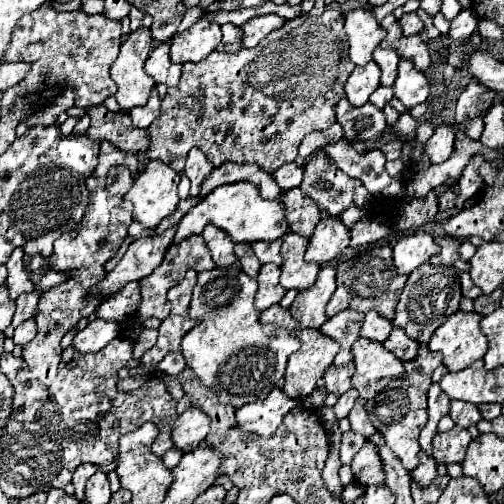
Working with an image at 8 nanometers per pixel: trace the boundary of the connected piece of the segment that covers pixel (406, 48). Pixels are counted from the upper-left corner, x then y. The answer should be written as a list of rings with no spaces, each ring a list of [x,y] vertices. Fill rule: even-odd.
[[[392,14],[386,16],[386,18],[380,22],[380,26],[388,32],[388,36],[380,42],[382,48],[386,48],[386,46],[394,48],[404,60],[412,60],[412,64],[414,64],[416,70],[424,72],[426,76],[432,76],[434,68],[432,68],[430,52],[428,52],[426,44],[422,42],[422,38],[420,38],[418,34],[414,34],[414,36],[404,36],[402,30],[400,30],[400,26],[398,26],[398,20],[396,20]]]

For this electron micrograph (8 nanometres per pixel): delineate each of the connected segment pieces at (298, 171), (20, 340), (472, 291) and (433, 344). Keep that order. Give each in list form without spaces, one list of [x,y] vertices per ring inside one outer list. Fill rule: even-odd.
[[[294,162],[284,164],[284,166],[280,166],[278,170],[272,172],[274,182],[276,182],[280,188],[284,188],[284,190],[294,188],[294,186],[300,186],[300,182],[302,182],[302,174],[304,174],[304,170],[302,170],[300,166],[296,166]]]
[[[28,318],[28,320],[24,320],[16,330],[14,330],[14,344],[20,344],[20,346],[24,346],[26,342],[30,342],[32,338],[36,336],[36,322],[34,322],[34,318]]]
[[[460,274],[460,284],[462,284],[462,296],[466,296],[466,298],[476,298],[482,294],[482,290],[478,286],[474,286],[474,282],[470,280],[468,274]]]
[[[454,312],[430,338],[428,348],[444,354],[444,366],[458,372],[484,358],[488,340],[480,330],[482,316],[476,312]]]

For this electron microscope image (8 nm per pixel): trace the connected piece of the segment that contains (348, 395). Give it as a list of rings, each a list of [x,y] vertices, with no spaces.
[[[350,388],[348,392],[344,392],[340,398],[338,398],[338,402],[332,406],[332,410],[334,410],[334,414],[336,414],[336,426],[338,426],[338,420],[342,420],[342,418],[346,418],[348,414],[350,414],[350,410],[352,410],[352,404],[356,404],[356,400],[358,400],[358,392],[354,390],[354,388]]]

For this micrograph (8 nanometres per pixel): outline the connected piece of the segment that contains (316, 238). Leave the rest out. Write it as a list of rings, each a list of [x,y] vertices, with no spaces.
[[[338,216],[324,218],[316,224],[316,228],[308,240],[304,260],[318,262],[318,264],[334,260],[348,246],[348,242],[350,242],[348,228],[342,224],[342,220]]]

